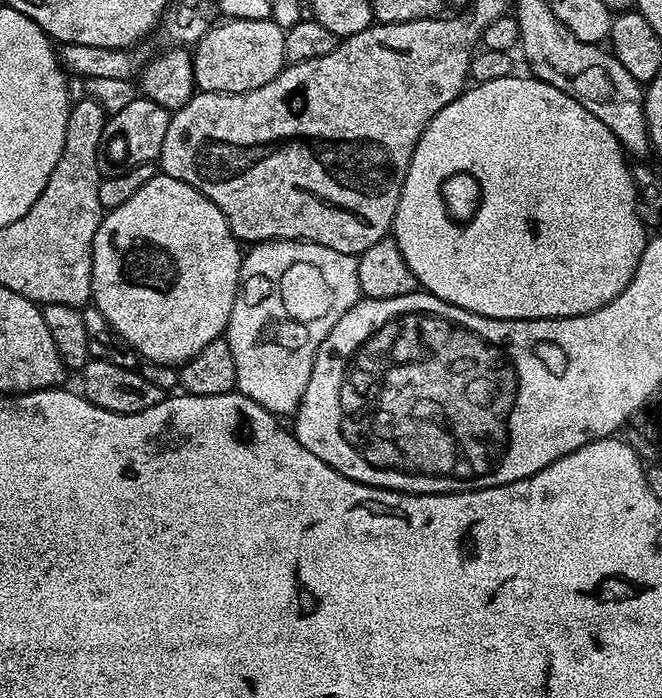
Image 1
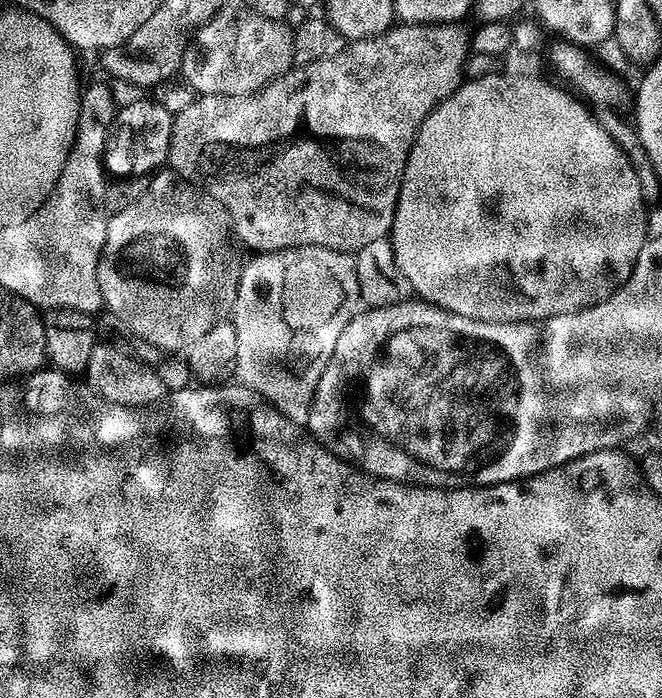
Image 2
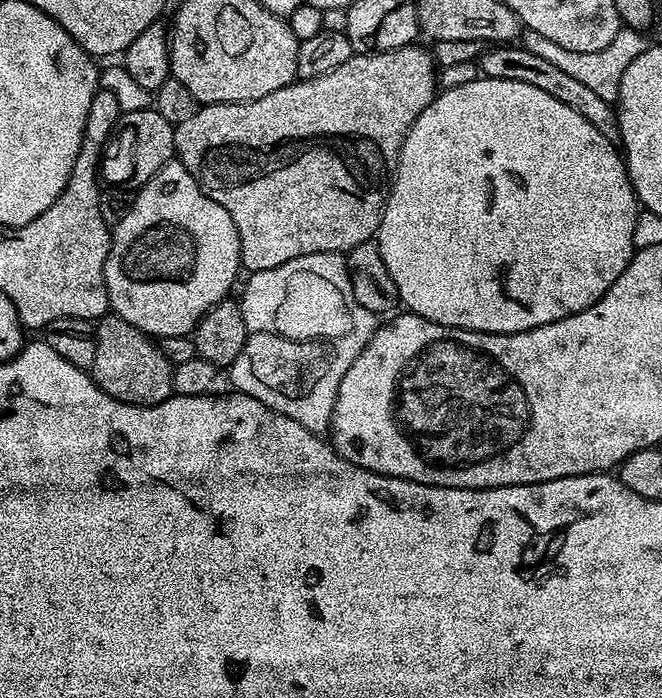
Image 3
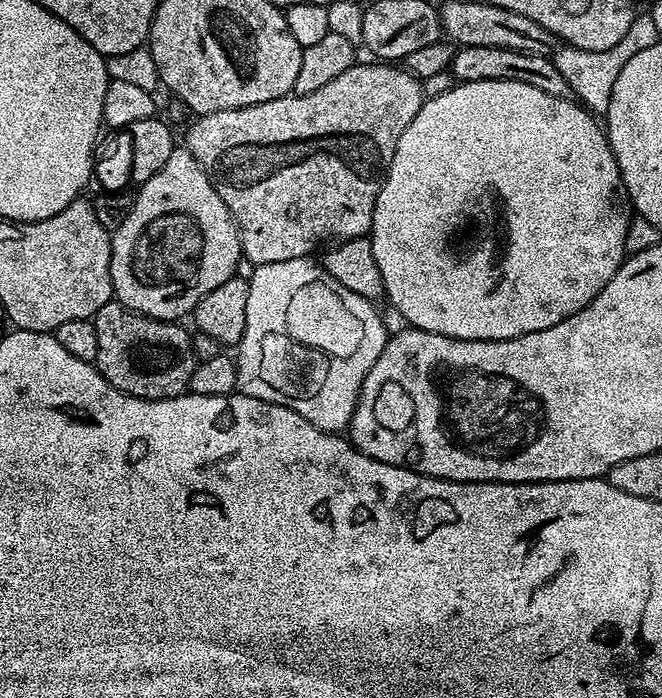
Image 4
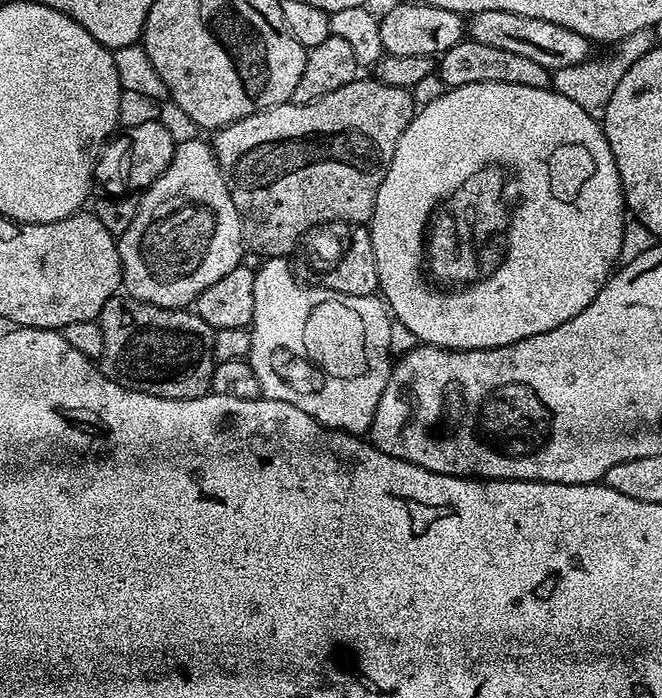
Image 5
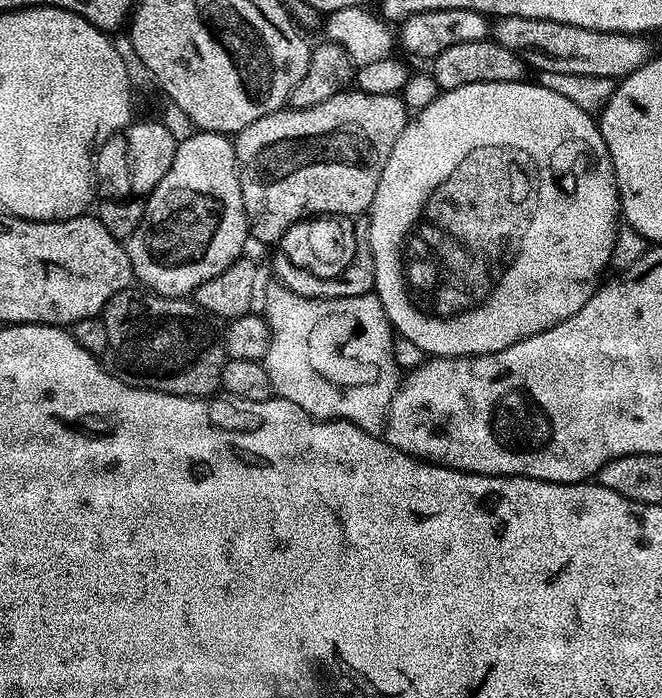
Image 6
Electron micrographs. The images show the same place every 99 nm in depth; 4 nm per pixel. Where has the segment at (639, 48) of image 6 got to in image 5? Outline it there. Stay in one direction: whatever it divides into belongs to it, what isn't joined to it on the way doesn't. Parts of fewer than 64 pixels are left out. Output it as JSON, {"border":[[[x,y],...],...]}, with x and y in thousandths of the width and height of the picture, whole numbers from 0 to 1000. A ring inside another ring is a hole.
{"border":[[[728,14],[711,19],[704,34],[708,53],[728,66],[752,66],[752,72],[772,72],[776,77],[790,77],[793,83],[807,83],[813,95],[829,100],[853,97],[890,82],[891,59],[867,43],[855,43],[837,32],[819,26],[795,26],[789,20],[770,20],[764,14]]]}

